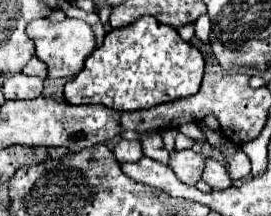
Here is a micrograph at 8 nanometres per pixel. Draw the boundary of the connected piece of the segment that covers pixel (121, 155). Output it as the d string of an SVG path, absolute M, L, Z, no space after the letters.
M120 140L116 146L114 146L114 156L116 160L122 164L122 162L132 162L132 160L140 160L144 154L142 154L142 148L140 148L140 140Z

